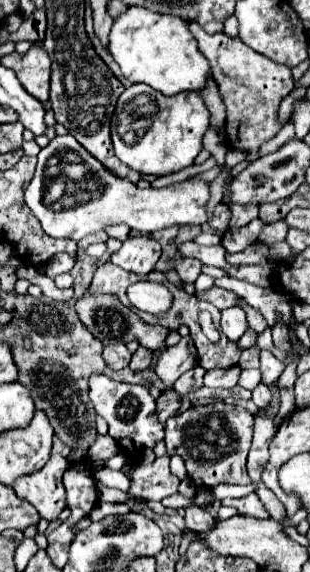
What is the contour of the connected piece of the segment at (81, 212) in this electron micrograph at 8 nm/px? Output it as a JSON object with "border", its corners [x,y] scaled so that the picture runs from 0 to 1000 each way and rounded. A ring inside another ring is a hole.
{"border":[[[184,236],[145,260],[126,267],[126,288],[113,299],[106,316],[94,320],[81,334],[81,355],[106,369],[106,376],[126,383],[139,404],[165,414],[216,414],[216,418],[268,418],[306,404],[326,404],[352,393],[403,390],[423,400],[442,400],[455,407],[494,407],[506,400],[532,400],[552,393],[655,393],[668,386],[668,351],[681,344],[674,337],[674,316],[655,313],[603,313],[590,320],[558,320],[526,330],[448,330],[442,323],[416,320],[410,313],[371,309],[352,299],[326,299],[313,292],[306,299],[306,341],[294,330],[294,344],[281,351],[248,348],[248,334],[235,341],[203,337],[197,351],[184,351],[184,341],[152,330],[152,309],[145,292],[158,274],[184,271],[190,264],[242,264],[261,285],[281,288],[281,299],[294,306],[294,271],[235,243],[235,236]]]}

